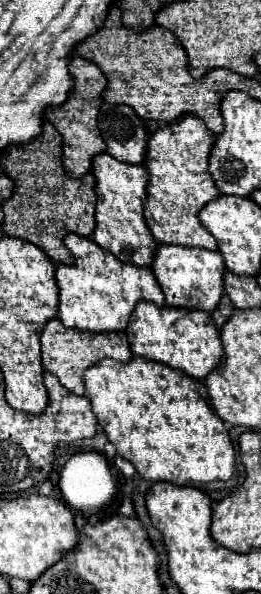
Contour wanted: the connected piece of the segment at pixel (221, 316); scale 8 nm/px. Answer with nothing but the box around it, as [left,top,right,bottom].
[211,296,233,328]

